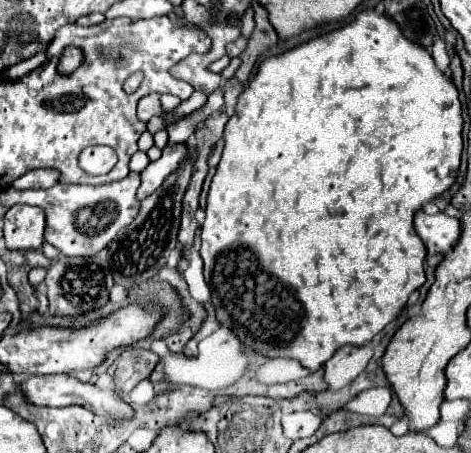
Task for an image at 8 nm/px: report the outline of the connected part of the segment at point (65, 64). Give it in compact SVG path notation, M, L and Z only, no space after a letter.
M66 47L66 51L62 53L62 59L58 61L58 73L70 75L78 69L80 63L82 63L82 51L78 51L78 47Z

